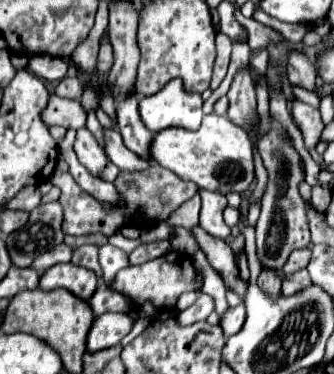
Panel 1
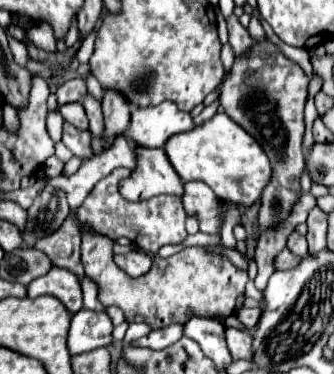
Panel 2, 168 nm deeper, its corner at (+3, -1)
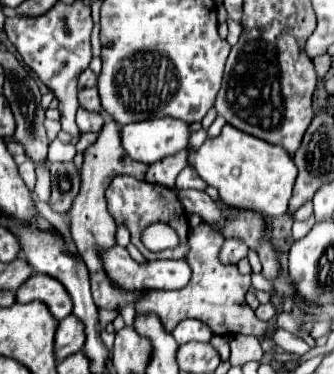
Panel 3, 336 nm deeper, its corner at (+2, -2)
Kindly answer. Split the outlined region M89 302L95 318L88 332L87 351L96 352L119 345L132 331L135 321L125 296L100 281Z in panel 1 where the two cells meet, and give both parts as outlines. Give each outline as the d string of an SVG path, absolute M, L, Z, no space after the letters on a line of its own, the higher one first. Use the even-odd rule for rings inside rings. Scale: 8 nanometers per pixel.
M102 281L99 282L89 302L93 307L95 316L103 315L106 312L129 312L125 296L116 290L112 290Z
M106 312L95 316L88 332L87 351L96 352L119 345L122 338L132 331L134 321L130 312Z

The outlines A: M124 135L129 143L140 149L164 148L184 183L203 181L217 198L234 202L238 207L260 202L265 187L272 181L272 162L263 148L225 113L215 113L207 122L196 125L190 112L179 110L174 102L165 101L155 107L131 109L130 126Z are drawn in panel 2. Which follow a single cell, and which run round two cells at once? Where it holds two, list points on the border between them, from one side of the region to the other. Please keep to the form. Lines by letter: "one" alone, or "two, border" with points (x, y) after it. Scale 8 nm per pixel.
A: two, border (195, 124), (191, 129), (175, 133), (164, 144), (164, 147)

